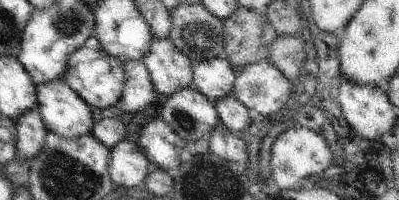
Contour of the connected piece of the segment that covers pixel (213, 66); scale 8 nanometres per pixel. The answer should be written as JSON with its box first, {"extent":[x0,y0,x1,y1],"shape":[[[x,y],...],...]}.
{"extent":[193,55,236,102],"shape":[[[223,55],[193,64],[193,85],[202,95],[217,102],[232,94],[236,69]]]}

